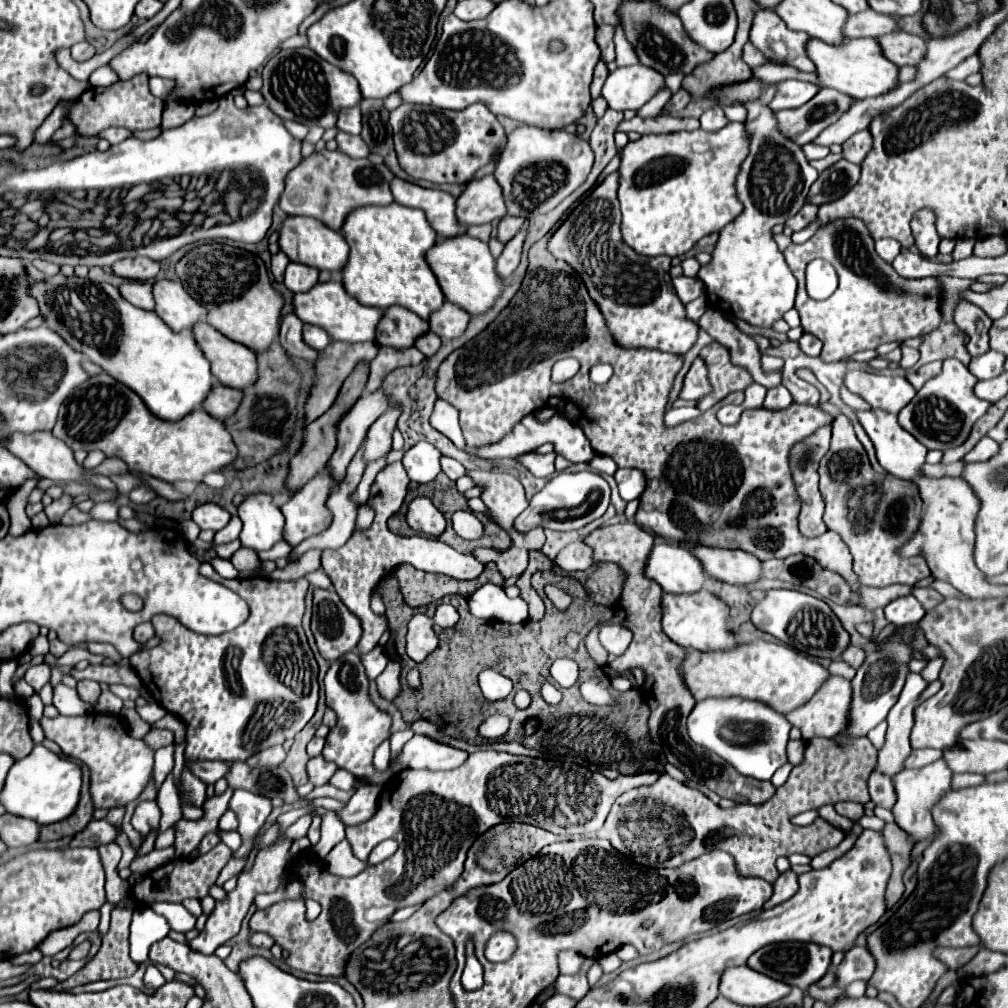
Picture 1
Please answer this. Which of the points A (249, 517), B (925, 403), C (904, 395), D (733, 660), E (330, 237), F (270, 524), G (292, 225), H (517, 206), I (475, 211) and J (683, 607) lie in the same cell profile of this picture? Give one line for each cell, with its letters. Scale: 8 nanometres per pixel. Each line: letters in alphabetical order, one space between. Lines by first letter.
A F
B
C
D
E G
H
I
J

